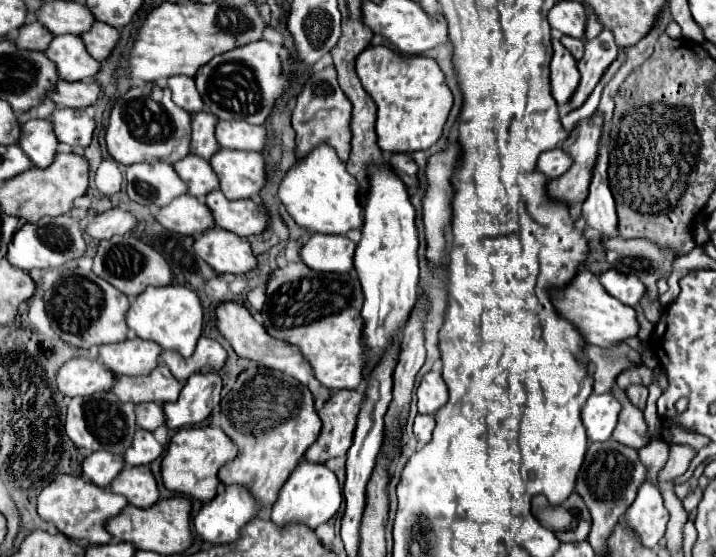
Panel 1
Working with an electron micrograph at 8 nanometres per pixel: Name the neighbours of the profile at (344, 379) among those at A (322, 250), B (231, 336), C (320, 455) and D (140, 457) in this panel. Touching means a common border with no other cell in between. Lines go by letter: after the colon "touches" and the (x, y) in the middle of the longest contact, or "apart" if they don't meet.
A: touches (322, 271)
B: touches (301, 354)
C: touches (345, 389)
D: apart

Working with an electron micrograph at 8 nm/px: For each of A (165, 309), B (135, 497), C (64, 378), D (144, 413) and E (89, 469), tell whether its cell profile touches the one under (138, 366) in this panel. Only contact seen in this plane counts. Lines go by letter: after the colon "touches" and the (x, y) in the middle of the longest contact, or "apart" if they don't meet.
A: touches (151, 341)
B: apart
C: touches (108, 368)
D: apart
E: apart

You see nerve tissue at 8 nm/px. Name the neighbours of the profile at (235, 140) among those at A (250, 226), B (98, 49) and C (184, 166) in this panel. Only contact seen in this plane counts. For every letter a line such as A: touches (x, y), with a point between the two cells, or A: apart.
A: apart
B: apart
C: apart

